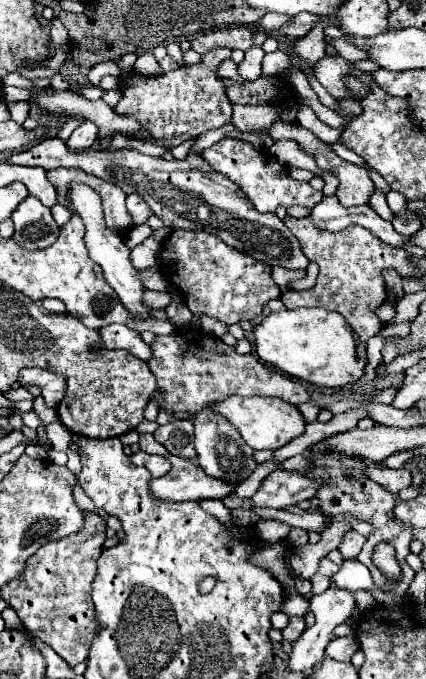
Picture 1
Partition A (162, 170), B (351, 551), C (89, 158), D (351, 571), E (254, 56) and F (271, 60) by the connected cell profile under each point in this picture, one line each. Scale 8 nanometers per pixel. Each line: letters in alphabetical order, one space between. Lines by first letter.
A C
B
D
E
F

